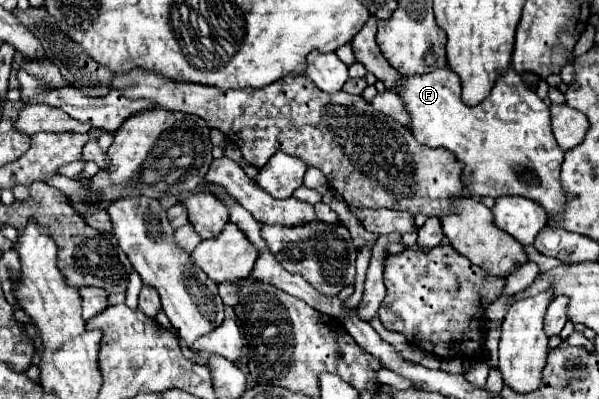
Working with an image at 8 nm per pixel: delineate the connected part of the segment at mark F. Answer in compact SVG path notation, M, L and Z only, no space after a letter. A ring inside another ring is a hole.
M447 65L443 69L435 69L425 75L407 77L401 75L397 81L397 95L403 101L403 107L407 109L411 117L411 133L417 141L429 145L429 147L443 147L455 155L459 163L463 163L463 189L469 197L503 197L503 195L523 195L533 201L539 201L547 215L551 217L561 209L565 203L565 193L559 187L559 171L563 163L563 151L557 145L553 133L551 133L551 121L549 121L549 107L537 97L533 87L527 87L519 73L509 67L501 77L495 81L491 93L487 99L483 99L479 105L465 105L461 99L461 79L459 75Z

